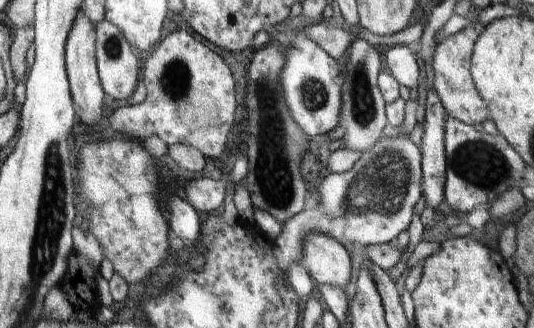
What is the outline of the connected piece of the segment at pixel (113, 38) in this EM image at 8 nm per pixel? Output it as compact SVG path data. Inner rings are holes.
M97 22L95 24L95 62L97 62L97 74L99 84L107 96L113 100L129 100L133 96L137 78L139 78L139 66L137 58L129 50L129 42L123 38L123 34L113 26L111 22Z

